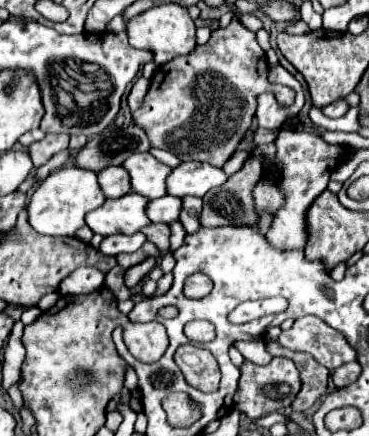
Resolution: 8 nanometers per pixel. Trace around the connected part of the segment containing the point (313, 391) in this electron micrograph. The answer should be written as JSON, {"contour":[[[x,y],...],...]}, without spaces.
{"contour":[[[272,342],[266,346],[266,350],[272,356],[286,356],[292,358],[294,364],[300,370],[302,376],[302,390],[296,396],[296,400],[292,402],[294,410],[308,410],[310,406],[314,406],[314,402],[326,392],[326,384],[328,384],[328,368],[320,366],[312,356],[308,356],[306,352],[290,352],[284,346]]]}

